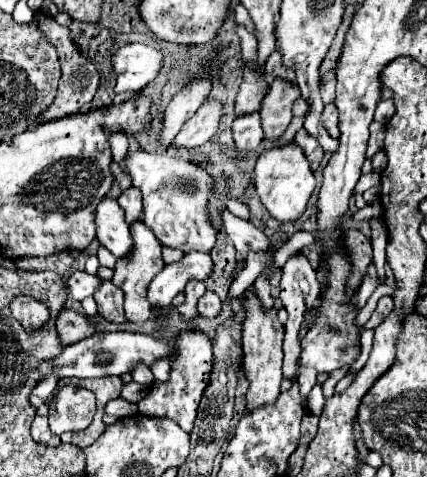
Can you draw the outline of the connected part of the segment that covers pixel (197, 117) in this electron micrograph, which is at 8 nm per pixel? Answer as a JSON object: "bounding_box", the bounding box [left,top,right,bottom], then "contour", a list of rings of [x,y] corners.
{"bounding_box":[172,101,222,149],"contour":[[[218,101],[204,103],[194,113],[194,117],[190,117],[182,125],[182,129],[174,137],[172,145],[174,147],[184,147],[184,149],[196,149],[196,147],[204,145],[216,133],[220,113],[222,113],[222,103],[218,103]]]}

